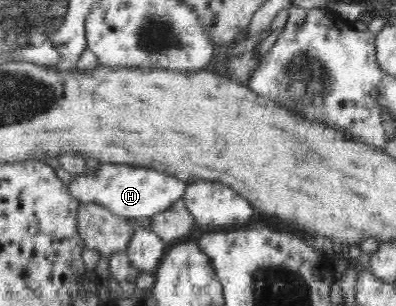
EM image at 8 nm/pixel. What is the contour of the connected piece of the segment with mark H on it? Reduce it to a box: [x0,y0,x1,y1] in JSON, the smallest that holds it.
[69,161,188,221]

